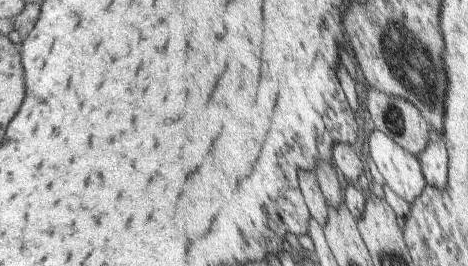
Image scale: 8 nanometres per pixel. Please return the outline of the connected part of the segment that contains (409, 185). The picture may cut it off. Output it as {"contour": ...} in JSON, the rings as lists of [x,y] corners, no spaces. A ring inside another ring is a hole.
{"contour":[[[375,128],[368,135],[368,154],[386,184],[412,205],[429,186],[420,158],[405,150],[382,130]]]}

